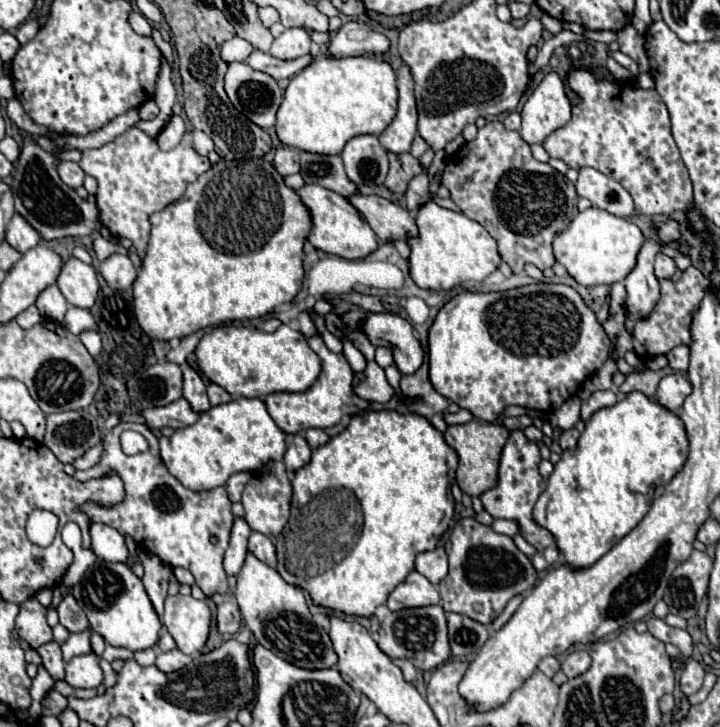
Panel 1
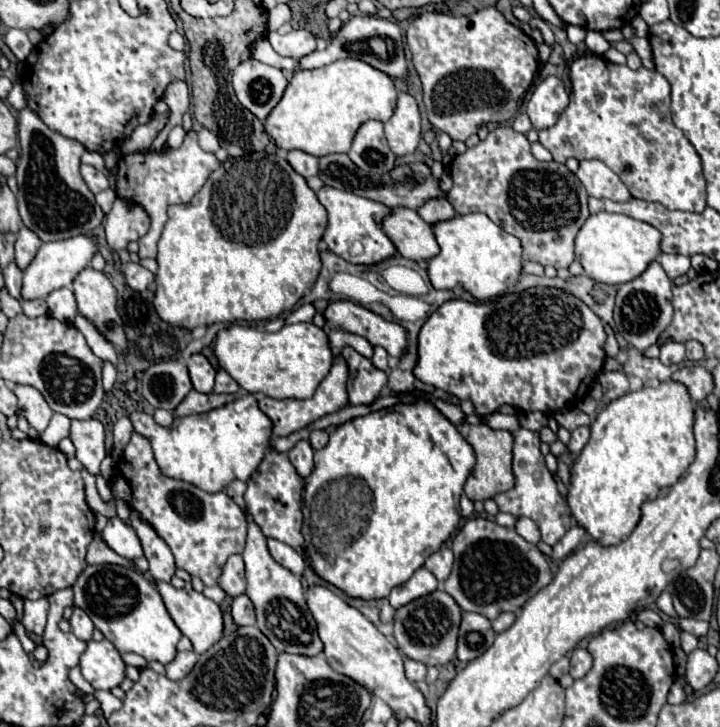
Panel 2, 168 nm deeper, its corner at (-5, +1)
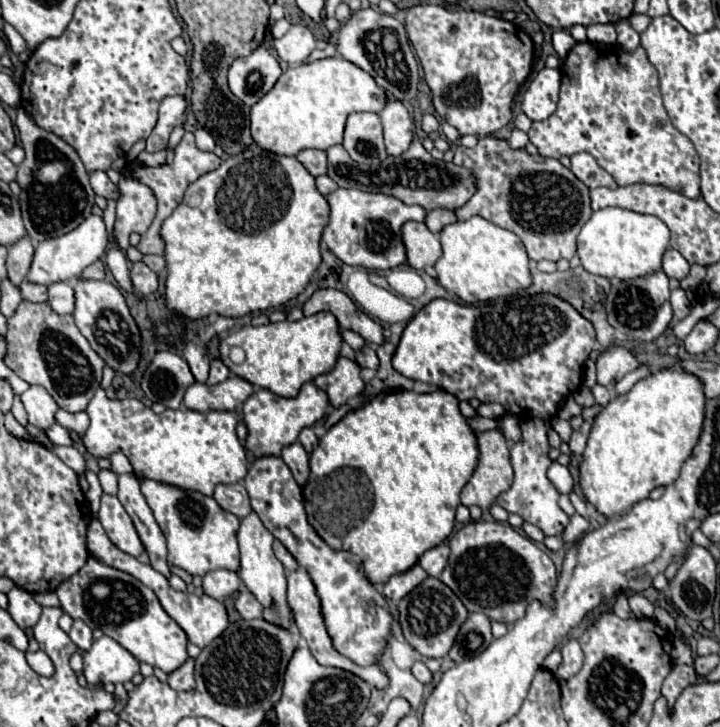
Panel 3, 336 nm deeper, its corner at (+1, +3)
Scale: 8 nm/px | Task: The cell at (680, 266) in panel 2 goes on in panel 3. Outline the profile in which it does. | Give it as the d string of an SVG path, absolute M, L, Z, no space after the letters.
M668 250L664 254L664 264L662 264L662 270L666 272L668 278L676 278L676 280L682 280L688 276L690 272L690 264L686 262L686 258L678 252L678 250Z

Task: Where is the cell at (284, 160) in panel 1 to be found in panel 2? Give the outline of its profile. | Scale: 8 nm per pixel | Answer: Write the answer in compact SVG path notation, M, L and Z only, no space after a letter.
M290 150L286 152L286 162L304 178L318 174L318 158L310 156L302 150Z

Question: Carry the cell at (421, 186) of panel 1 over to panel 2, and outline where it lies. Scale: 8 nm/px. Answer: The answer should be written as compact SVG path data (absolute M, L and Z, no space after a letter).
M440 196L440 198L430 198L430 200L424 202L416 212L418 212L418 214L422 216L422 220L428 222L428 224L436 224L436 222L440 222L440 220L448 220L448 218L452 218L452 216L456 214L456 210L450 206L450 202L448 202L444 196Z

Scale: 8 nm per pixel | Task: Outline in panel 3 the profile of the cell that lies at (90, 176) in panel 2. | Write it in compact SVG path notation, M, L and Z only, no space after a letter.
M92 172L92 174L90 174L90 184L92 184L94 192L96 192L98 196L104 196L106 200L118 200L118 198L120 198L118 186L112 184L112 180L108 178L106 172Z

